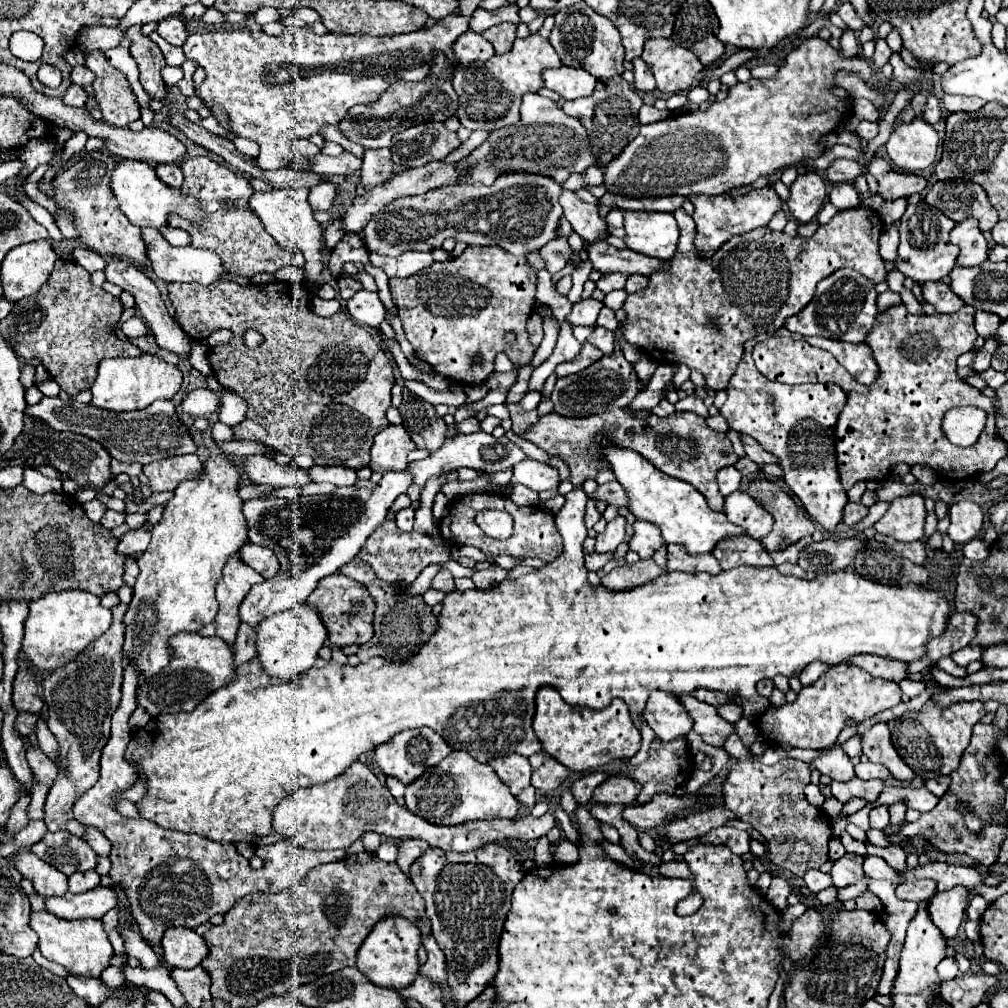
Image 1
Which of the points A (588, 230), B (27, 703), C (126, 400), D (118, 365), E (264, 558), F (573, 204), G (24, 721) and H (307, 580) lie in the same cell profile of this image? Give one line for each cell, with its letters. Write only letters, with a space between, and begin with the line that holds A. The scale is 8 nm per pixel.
A F
B
C D
E
G
H

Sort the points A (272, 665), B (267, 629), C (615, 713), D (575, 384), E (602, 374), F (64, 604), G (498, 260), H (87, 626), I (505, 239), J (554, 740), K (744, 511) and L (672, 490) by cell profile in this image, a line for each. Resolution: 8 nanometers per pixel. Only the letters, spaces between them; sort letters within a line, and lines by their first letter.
A B
C J
D E
F H
G
I
K
L

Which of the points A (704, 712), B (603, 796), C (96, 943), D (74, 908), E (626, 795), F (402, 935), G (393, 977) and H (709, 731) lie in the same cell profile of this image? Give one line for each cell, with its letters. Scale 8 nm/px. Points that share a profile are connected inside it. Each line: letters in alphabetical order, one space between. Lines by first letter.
A H
B E
C
D
F G

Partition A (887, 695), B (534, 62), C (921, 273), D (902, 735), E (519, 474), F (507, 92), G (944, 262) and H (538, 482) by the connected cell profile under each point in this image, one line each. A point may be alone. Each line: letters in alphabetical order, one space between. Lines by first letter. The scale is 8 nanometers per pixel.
A
B F
C G
D
E H

